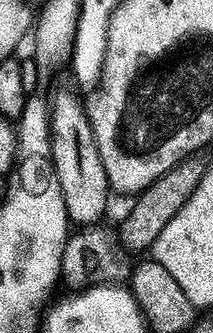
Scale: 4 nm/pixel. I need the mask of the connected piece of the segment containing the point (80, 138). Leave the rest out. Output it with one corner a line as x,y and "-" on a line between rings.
60,88
50,100
52,117
52,161
62,186
62,198
66,198
69,221
76,226
99,224
108,208
110,185
102,166
102,158
96,149
92,123
88,121
86,104
68,88

